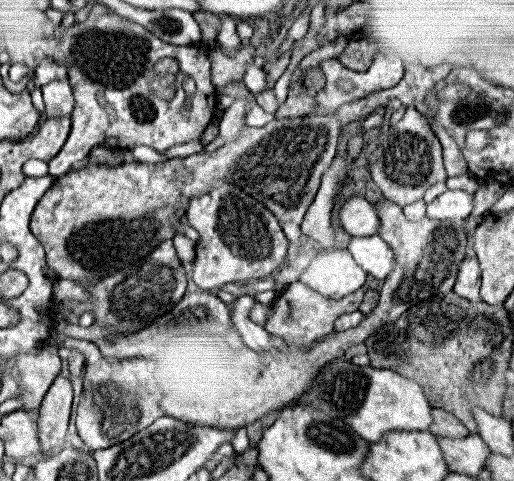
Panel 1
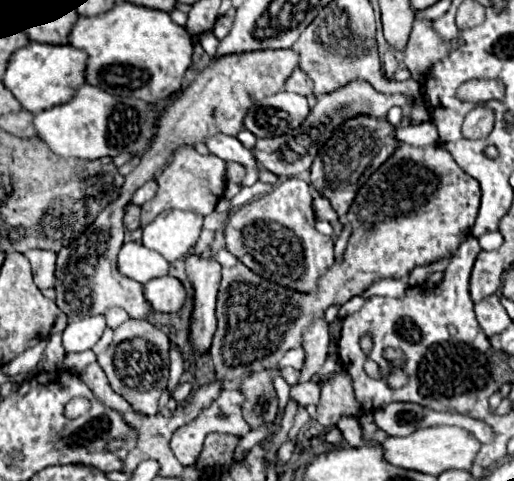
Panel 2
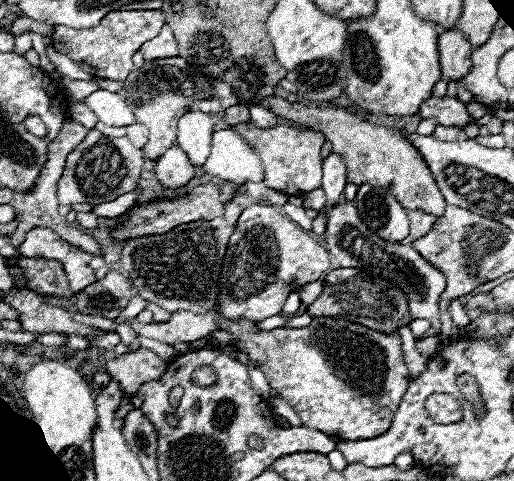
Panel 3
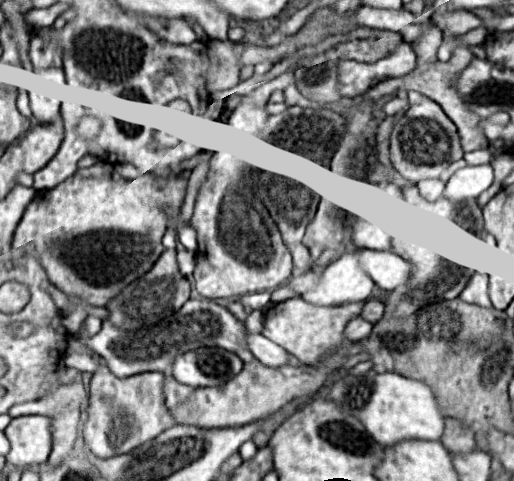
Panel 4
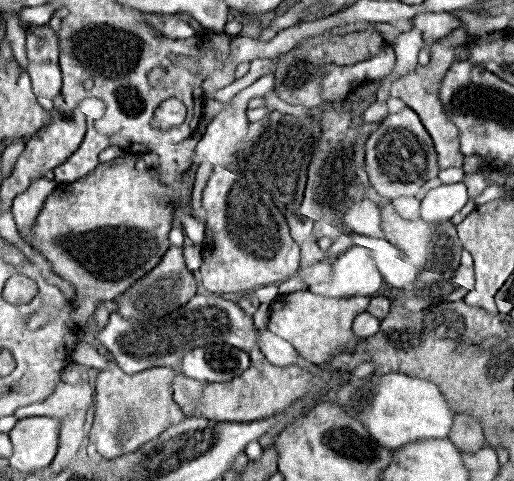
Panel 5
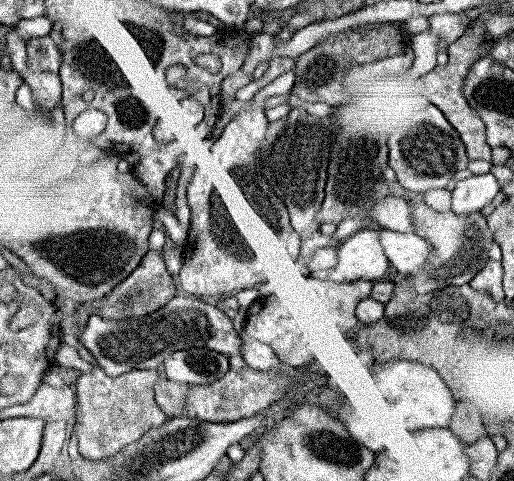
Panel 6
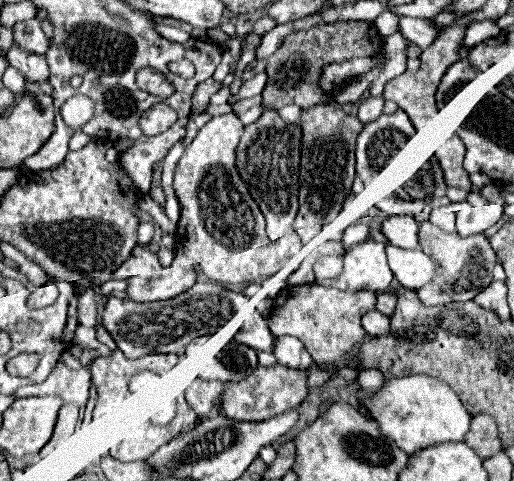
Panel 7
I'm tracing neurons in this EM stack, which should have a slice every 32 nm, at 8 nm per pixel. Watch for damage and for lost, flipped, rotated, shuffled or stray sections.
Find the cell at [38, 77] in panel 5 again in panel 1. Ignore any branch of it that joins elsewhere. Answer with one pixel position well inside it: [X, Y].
[59, 97]

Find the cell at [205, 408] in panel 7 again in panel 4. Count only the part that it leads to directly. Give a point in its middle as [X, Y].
[176, 393]

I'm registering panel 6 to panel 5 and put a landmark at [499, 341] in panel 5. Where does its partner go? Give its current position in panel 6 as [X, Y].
[502, 327]

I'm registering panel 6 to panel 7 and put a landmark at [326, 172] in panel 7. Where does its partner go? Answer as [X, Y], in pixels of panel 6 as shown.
[355, 164]

